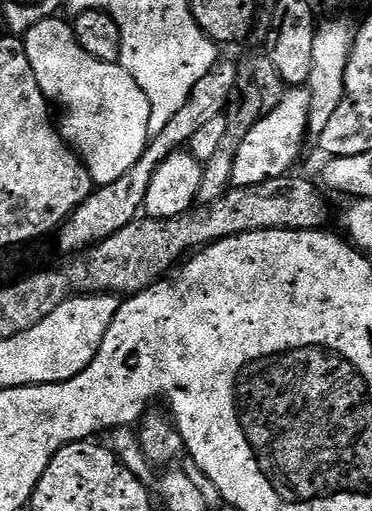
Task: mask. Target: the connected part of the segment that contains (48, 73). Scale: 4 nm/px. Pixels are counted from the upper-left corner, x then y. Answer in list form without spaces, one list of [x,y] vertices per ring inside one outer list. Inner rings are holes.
[[[52,18],[37,22],[27,32],[23,45],[29,54],[29,66],[33,66],[33,74],[37,78],[37,86],[41,86],[43,97],[56,109],[59,107],[63,111],[63,117],[58,117],[57,120],[59,135],[79,153],[80,160],[89,170],[92,185],[116,184],[133,170],[133,166],[137,166],[149,143],[149,98],[145,98],[141,86],[133,82],[131,75],[119,63],[101,62],[85,54],[85,50],[81,50],[77,42],[74,27],[61,19]]]

